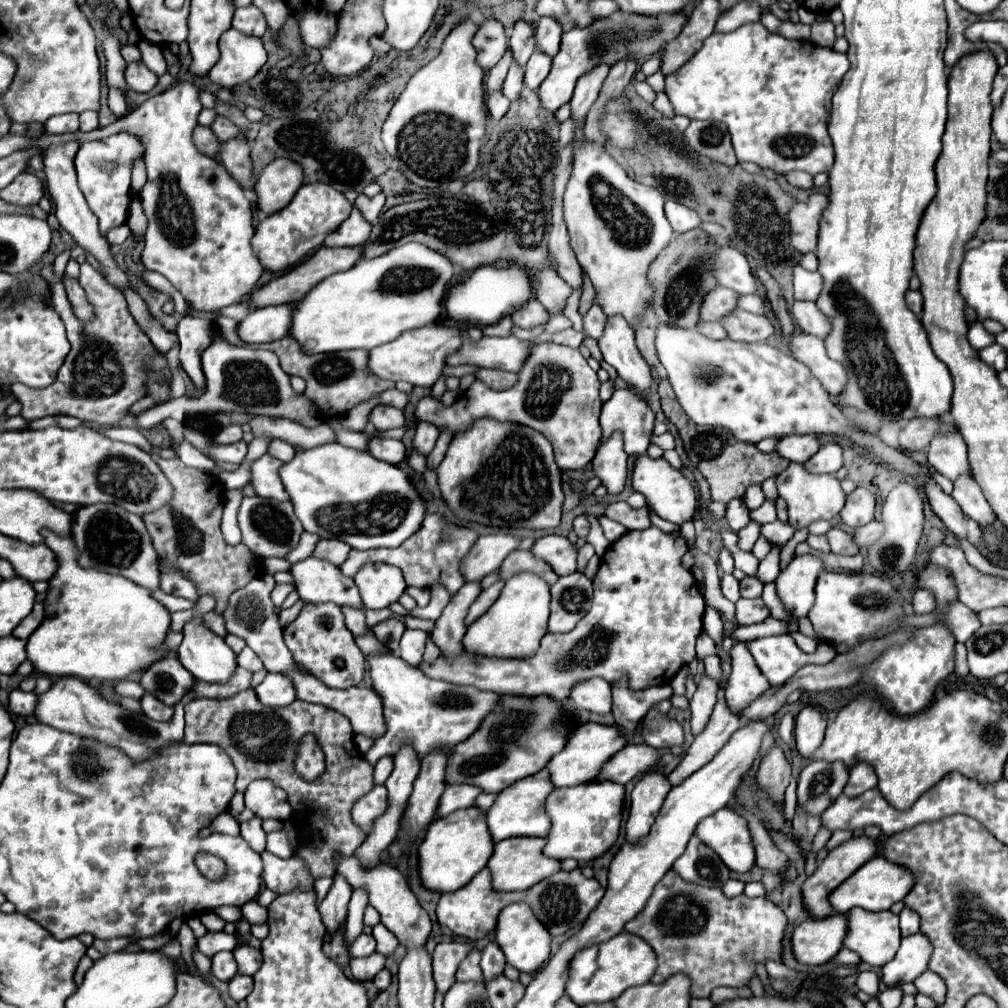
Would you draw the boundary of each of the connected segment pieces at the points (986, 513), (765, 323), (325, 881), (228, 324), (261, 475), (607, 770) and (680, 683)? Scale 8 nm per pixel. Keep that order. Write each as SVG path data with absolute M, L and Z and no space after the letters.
M962 476L960 480L956 480L952 498L958 502L958 506L962 508L962 512L966 516L970 516L972 520L976 520L980 526L994 524L996 516L994 516L990 504L986 502L980 486L972 478Z
M736 308L724 316L722 324L728 332L728 338L742 342L764 342L774 334L774 326L766 316L758 316L742 308Z
M318 878L318 880L314 882L314 890L316 890L316 902L318 902L318 904L320 904L320 902L324 900L324 896L328 894L330 884L332 884L332 878Z
M218 318L216 324L218 324L218 332L220 332L220 336L222 336L228 344L234 344L234 346L242 344L240 338L236 336L236 326L238 326L236 320L230 320L230 318Z
M264 454L260 460L256 460L252 464L252 486L256 490L258 496L264 496L264 498L274 498L274 500L288 500L288 492L284 490L282 486L282 480L280 480L280 470L282 462Z
M626 744L610 760L604 762L596 780L610 780L618 784L630 782L636 774L656 766L658 752L646 744Z
M682 664L682 668L680 668L680 672L674 676L674 680L670 682L672 684L672 688L674 688L674 694L684 694L684 682L686 682L686 676L688 676L688 666L686 664Z

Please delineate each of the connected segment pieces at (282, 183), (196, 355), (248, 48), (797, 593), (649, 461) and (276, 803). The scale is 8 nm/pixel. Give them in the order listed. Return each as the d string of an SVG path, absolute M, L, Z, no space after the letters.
M278 158L260 172L254 184L256 208L264 216L270 216L276 210L284 208L300 186L302 186L300 166L292 160Z
M184 316L176 328L180 340L180 364L196 386L204 386L200 354L212 344L212 322L206 318Z
M234 28L226 30L220 36L220 58L210 68L208 78L224 88L234 88L252 76L264 66L266 52L262 42L254 36L244 36Z
M804 554L794 556L792 564L776 578L778 596L796 618L802 618L810 612L814 604L814 586L822 570L824 562L818 556Z
M638 454L632 470L632 488L646 498L646 506L652 508L660 518L684 524L694 520L694 514L698 510L698 492L696 486L682 474L682 470L672 468L666 458L650 458L648 454Z
M254 780L246 788L246 808L250 808L262 820L274 818L284 822L292 818L286 792L274 786L270 780Z

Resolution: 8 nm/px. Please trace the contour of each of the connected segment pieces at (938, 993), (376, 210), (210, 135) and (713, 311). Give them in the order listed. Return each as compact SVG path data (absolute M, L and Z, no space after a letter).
M924 972L924 976L918 976L918 978L914 980L914 986L918 988L920 994L930 996L930 998L936 1000L938 1004L944 1004L946 984L944 984L944 980L942 980L936 972Z
M360 194L360 196L356 198L354 206L360 210L360 214L364 216L366 222L374 224L376 218L380 216L380 212L382 212L382 206L384 206L384 194L376 194L374 198L368 198L368 196Z
M198 126L192 134L192 140L194 140L194 146L204 152L206 156L214 156L218 150L220 150L220 144L218 144L218 138L214 136L214 132L206 126Z
M716 288L704 296L700 306L702 320L720 320L724 312L730 312L736 306L736 294L726 288Z

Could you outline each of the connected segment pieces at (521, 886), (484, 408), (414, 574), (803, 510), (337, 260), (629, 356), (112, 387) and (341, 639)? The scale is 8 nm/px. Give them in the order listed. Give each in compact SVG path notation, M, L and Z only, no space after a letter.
M506 838L498 844L494 844L494 852L486 864L492 876L492 888L496 892L508 892L508 890L526 890L538 884L540 880L552 876L560 870L560 862L546 858L542 854L544 838Z
M546 342L530 348L528 358L518 372L518 382L512 388L492 390L482 380L474 380L464 396L458 396L452 406L444 406L432 396L426 396L418 402L416 422L430 422L454 434L468 428L468 424L480 416L512 420L516 424L536 428L552 442L560 470L580 470L592 462L592 456L602 440L602 428L598 422L602 400L598 390L600 380L596 372L576 348Z
M434 512L428 514L424 518L424 524L420 528L420 532L416 532L414 536L410 536L408 540L404 540L398 548L378 548L378 550L350 550L346 562L340 566L340 570L346 576L354 576L356 570L366 564L366 562L386 562L386 564L394 564L402 570L404 580L408 586L418 586L418 588L430 588L430 586L444 586L448 588L450 594L456 594L464 580L464 574L460 572L462 560L468 556L468 552L472 550L474 542L478 538L478 532L466 526L458 526L452 522L446 522L442 518L442 514Z
M790 462L790 466L776 478L778 494L788 504L788 522L794 528L804 528L816 520L832 520L846 502L846 492L840 482L830 474L812 474L804 464Z
M320 246L302 264L294 266L292 270L288 270L280 276L274 276L268 284L254 290L250 294L250 306L252 308L264 308L264 306L278 306L278 304L292 304L292 302L300 300L308 292L308 288L312 288L320 280L324 280L324 278L328 278L336 272L344 272L344 270L352 268L358 258L360 258L360 246L356 246L356 248L326 248L326 246Z
M608 316L604 334L598 340L604 360L616 368L618 376L624 378L632 388L644 392L652 384L652 370L644 362L642 354L636 348L634 330L624 316Z
M88 262L80 264L78 282L86 290L88 300L98 300L98 320L94 320L92 324L80 324L76 316L72 316L72 310L66 308L69 305L65 304L68 301L66 288L62 284L62 278L54 278L52 265L42 268L42 276L52 288L53 308L66 324L72 350L58 378L50 386L34 390L24 384L12 384L12 394L22 404L20 416L30 422L50 414L68 414L96 426L114 426L122 416L128 414L128 408L146 394L144 366L152 362L152 368L162 370L166 376L170 376L166 356L160 354L152 346L148 336L138 328L132 314L128 312L124 294L116 292L116 288L112 288L110 284L104 284L100 272Z
M304 604L298 618L284 628L284 642L292 656L330 688L356 686L364 676L366 658L344 624L342 608L336 608L336 604Z

